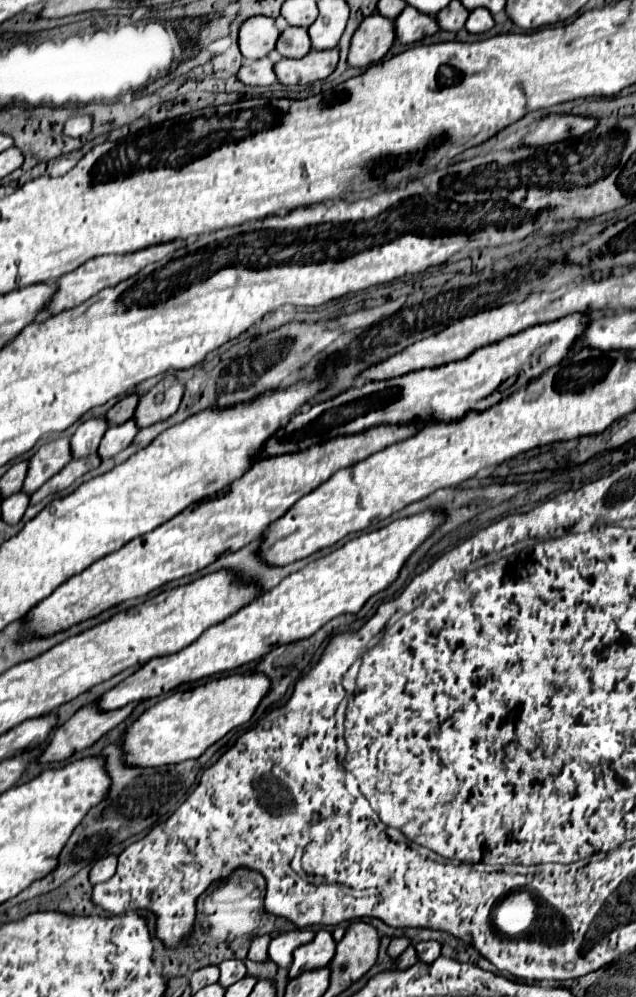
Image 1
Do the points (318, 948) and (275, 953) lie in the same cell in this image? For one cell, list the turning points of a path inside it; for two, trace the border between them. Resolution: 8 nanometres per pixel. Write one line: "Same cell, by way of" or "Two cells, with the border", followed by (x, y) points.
Two cells, with the border (289, 968), (293, 962), (293, 951), (297, 947), (302, 947), (313, 941), (316, 934)

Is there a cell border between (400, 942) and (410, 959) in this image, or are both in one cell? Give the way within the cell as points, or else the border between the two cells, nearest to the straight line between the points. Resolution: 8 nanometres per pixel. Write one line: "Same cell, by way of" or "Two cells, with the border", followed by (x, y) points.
Two cells, with the border (394, 962), (412, 944)

